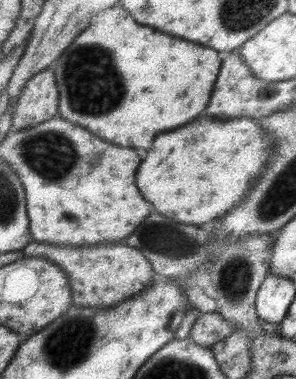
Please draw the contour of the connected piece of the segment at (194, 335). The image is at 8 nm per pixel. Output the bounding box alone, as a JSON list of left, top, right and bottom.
[190,313,235,348]

